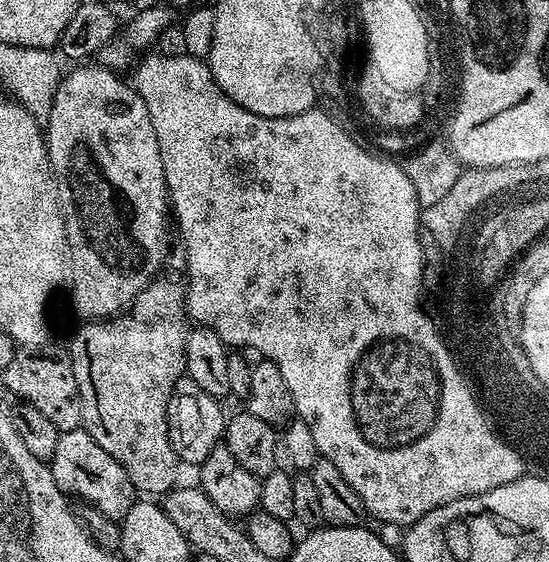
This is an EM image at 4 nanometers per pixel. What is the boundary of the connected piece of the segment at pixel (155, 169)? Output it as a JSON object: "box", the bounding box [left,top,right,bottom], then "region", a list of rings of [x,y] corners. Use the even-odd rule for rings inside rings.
{"box":[46,62,170,321],"region":[[[88,62],[76,66],[72,73],[65,75],[57,86],[53,105],[46,119],[46,143],[52,173],[56,175],[56,186],[60,189],[60,207],[67,219],[64,225],[68,231],[68,250],[70,253],[70,280],[72,276],[72,308],[81,317],[81,321],[107,320],[125,309],[135,300],[141,290],[152,283],[156,272],[164,264],[164,255],[168,252],[168,224],[170,228],[170,201],[168,187],[162,166],[162,154],[158,146],[158,138],[154,134],[154,126],[150,122],[150,110],[146,110],[146,102],[138,95],[135,87],[124,80],[119,80],[117,73],[105,68],[99,62]]]}

